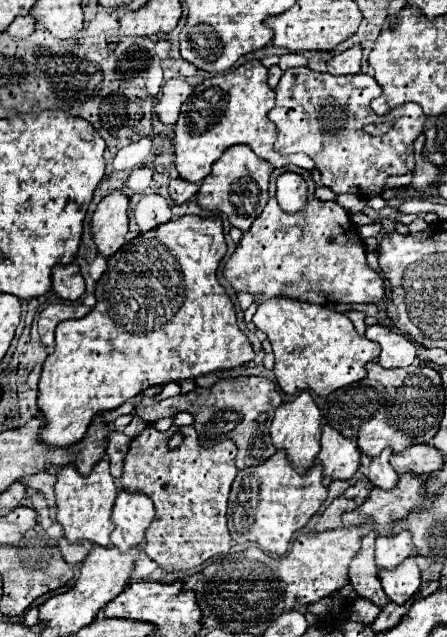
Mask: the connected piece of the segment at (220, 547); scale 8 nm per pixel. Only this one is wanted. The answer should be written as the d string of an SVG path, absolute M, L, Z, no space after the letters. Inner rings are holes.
M146 426L132 442L124 460L120 486L146 492L156 508L156 518L146 530L144 552L166 572L190 570L212 556L226 554L232 546L226 528L226 502L230 484L236 478L234 466L236 444L224 440L214 450L204 450L192 426L172 426L166 432ZM176 432L184 434L176 450L168 450L168 438Z

